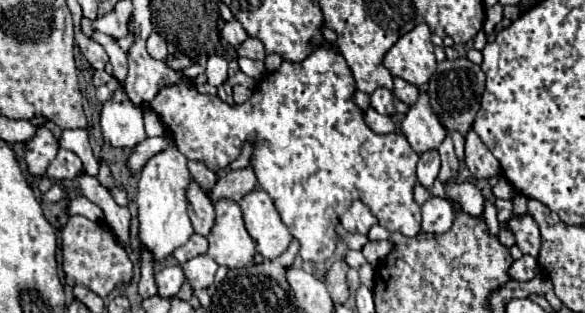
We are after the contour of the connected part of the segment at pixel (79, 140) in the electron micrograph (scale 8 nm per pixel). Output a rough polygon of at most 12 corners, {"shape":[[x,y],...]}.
{"shape":[[63,129],[59,145],[73,151],[83,169],[97,175],[85,129]]}

